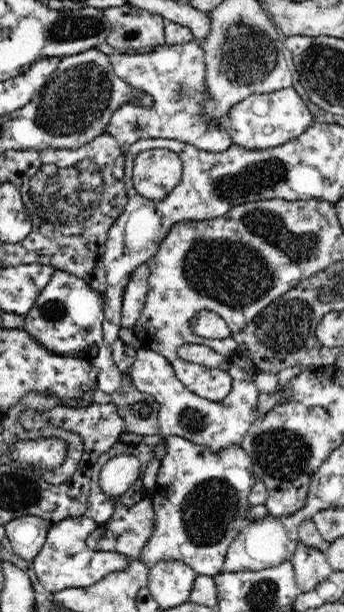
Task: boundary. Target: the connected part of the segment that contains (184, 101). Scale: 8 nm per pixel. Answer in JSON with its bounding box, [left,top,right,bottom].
[105,41,232,155]

